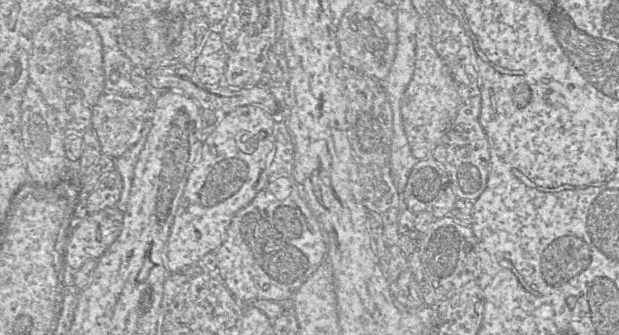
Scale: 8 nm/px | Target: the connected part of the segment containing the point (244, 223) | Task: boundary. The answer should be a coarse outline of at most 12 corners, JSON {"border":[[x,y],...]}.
{"border":[[291,181],[233,217],[216,275],[239,302],[283,302],[326,260]]}

